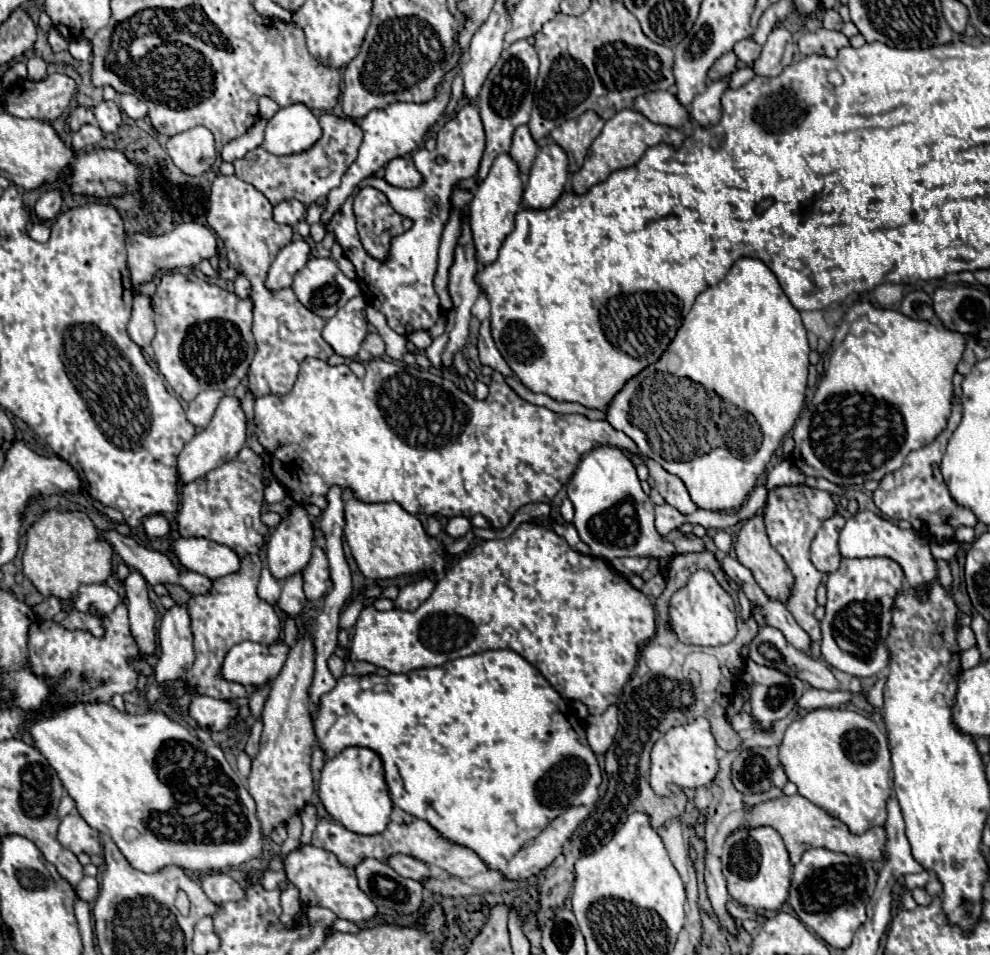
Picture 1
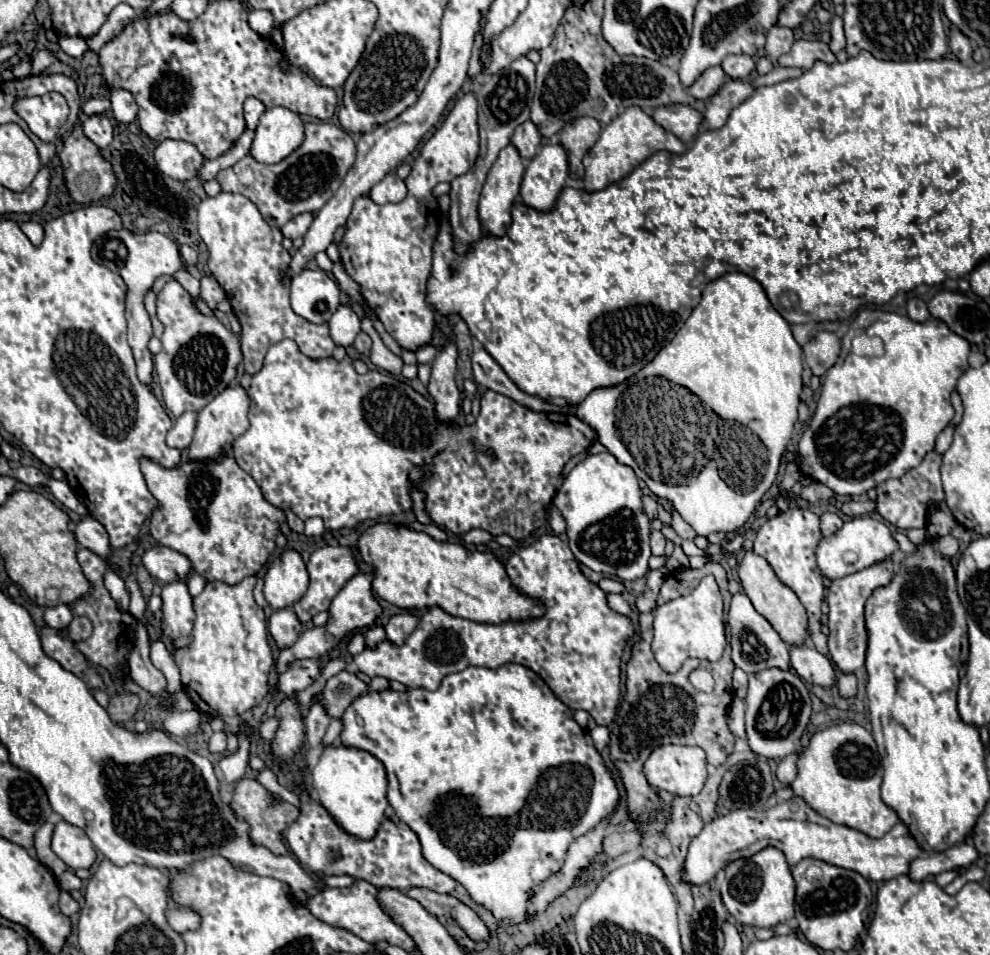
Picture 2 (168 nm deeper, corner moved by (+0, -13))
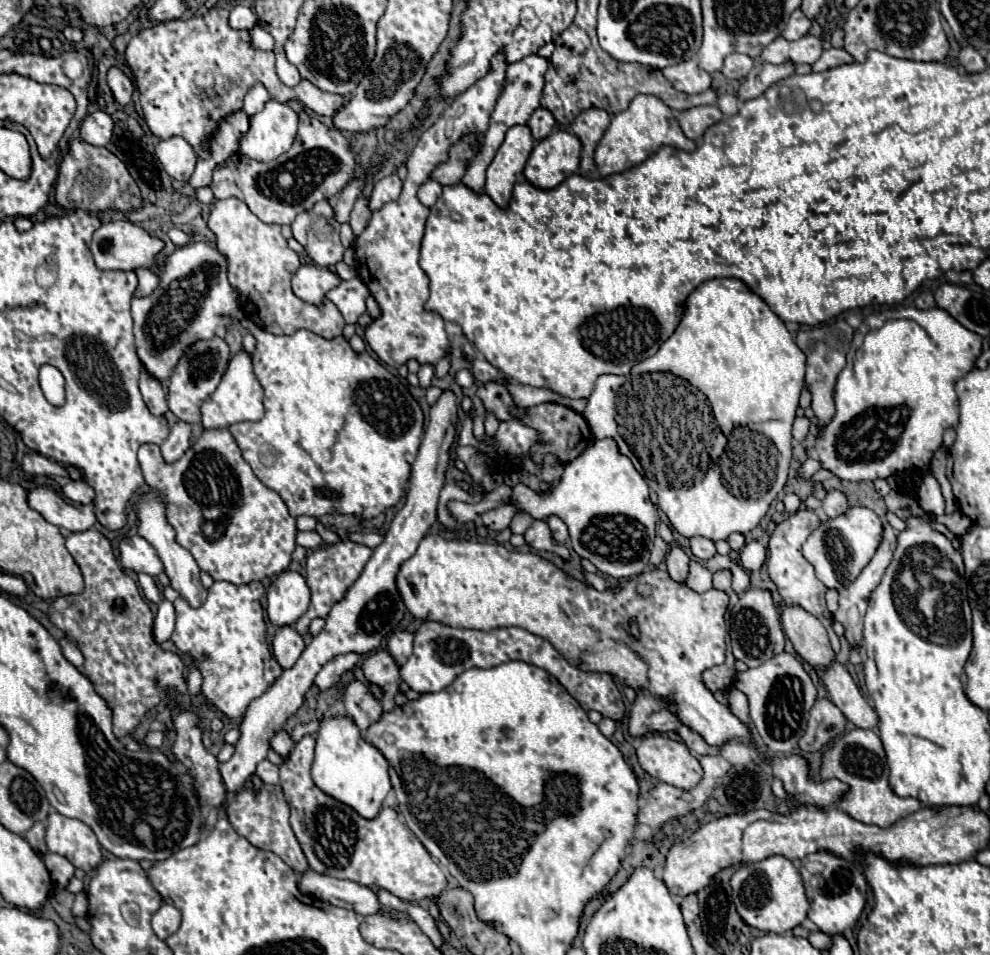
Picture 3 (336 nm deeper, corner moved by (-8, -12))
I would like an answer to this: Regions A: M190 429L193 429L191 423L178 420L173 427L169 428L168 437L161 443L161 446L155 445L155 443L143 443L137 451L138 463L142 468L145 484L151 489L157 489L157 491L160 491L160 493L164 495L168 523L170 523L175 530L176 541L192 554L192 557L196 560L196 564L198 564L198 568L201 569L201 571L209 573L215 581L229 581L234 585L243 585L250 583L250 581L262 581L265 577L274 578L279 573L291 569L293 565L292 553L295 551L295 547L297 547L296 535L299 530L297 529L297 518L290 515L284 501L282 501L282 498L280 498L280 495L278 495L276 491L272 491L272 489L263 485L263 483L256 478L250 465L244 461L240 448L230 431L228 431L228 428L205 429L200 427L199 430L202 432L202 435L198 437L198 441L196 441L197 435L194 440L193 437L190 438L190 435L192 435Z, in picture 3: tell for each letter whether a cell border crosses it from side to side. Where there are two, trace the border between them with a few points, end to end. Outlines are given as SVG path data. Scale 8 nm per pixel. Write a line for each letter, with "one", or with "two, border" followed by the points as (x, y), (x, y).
A: two, border (193, 440), (183, 455), (171, 463), (168, 463), (161, 456), (159, 446)

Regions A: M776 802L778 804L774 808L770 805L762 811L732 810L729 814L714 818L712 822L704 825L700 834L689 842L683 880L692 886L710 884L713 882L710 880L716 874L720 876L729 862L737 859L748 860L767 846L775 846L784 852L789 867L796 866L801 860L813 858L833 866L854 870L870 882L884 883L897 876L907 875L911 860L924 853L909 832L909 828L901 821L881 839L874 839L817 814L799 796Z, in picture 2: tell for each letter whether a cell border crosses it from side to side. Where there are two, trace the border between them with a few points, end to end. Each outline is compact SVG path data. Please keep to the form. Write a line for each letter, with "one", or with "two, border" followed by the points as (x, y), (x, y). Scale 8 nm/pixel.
A: one

